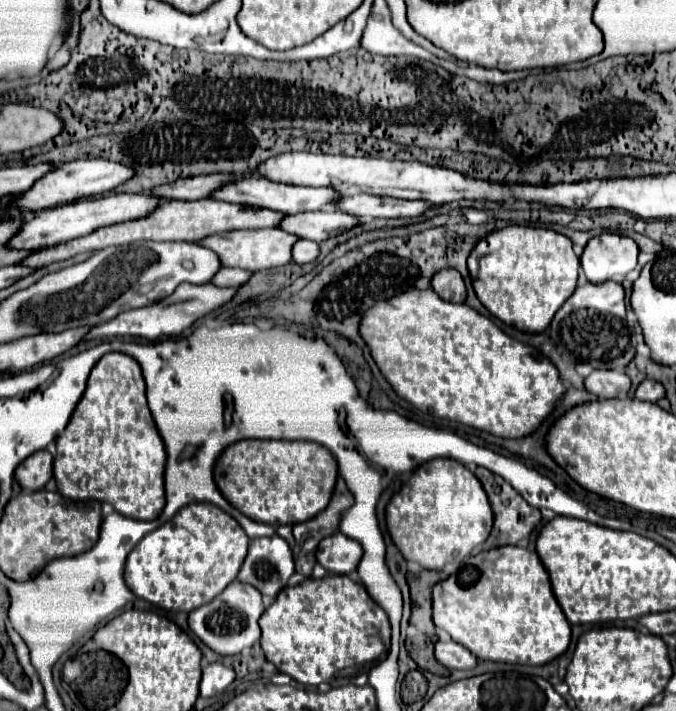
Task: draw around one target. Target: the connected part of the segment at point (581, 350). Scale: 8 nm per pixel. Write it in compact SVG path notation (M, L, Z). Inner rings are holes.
M581 267L576 289L555 313L549 335L557 351L573 365L591 365L591 369L625 369L633 357L637 341L627 327L624 277L609 279L605 283L591 283Z

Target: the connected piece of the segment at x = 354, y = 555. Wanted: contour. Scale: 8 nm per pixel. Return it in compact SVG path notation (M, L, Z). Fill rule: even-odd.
M337 533L337 535L323 539L321 547L317 549L317 561L327 571L341 573L341 575L355 571L361 557L363 557L361 545L343 533Z

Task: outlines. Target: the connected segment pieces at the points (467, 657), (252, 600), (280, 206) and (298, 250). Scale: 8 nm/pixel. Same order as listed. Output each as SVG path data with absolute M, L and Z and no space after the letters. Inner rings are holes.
M439 639L435 643L435 657L441 665L453 669L473 669L477 665L477 657L453 639Z
M233 581L221 595L217 595L217 599L213 599L189 613L189 627L213 651L217 651L221 655L235 655L241 649L251 647L261 637L259 617L261 617L263 609L265 607L261 601L261 593L255 587L251 587L249 583Z
M249 175L245 179L239 179L237 183L231 183L229 187L223 187L217 191L213 199L225 199L229 203L239 205L251 205L251 207L271 207L273 211L285 211L289 215L303 213L303 211L321 211L325 207L331 207L341 195L331 187L307 187L307 185L291 185L291 183L277 183L271 179L263 179L259 175Z
M301 239L301 243L297 243L297 247L293 247L293 261L297 265L311 263L317 257L319 257L319 245L309 241L309 239Z

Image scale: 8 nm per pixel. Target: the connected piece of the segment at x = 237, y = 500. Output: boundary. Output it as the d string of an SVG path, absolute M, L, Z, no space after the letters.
M245 439L233 443L215 465L215 483L223 497L243 515L273 527L313 519L329 505L335 481L337 459L327 447L313 441Z

